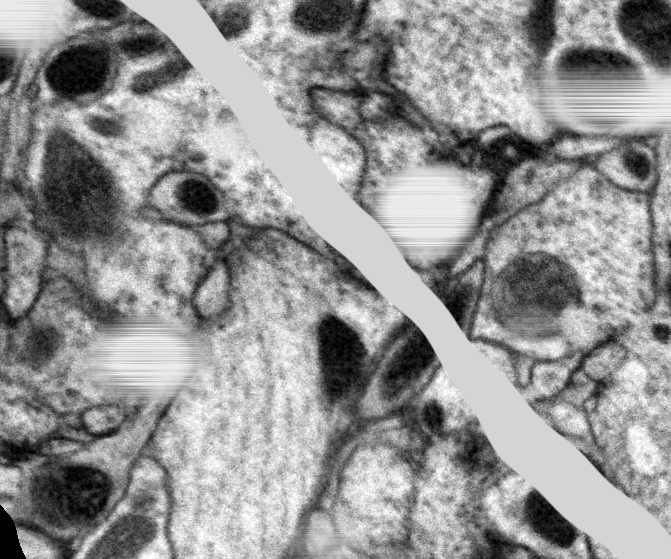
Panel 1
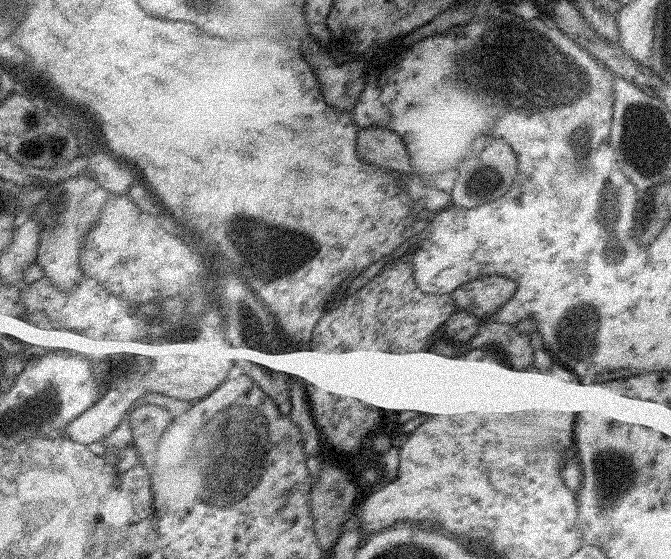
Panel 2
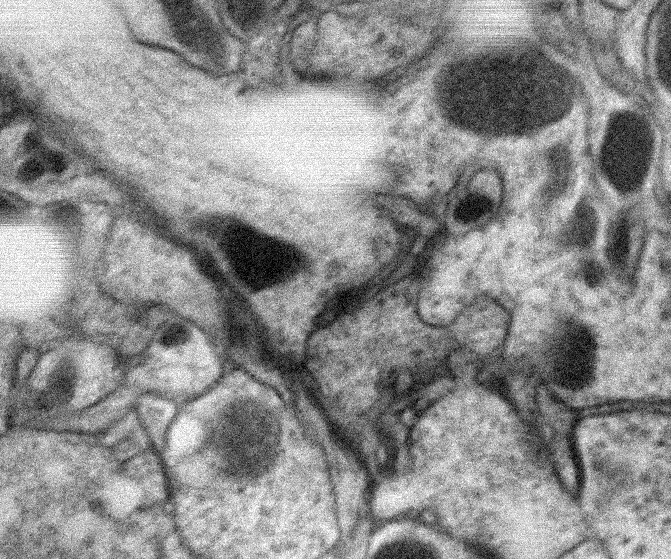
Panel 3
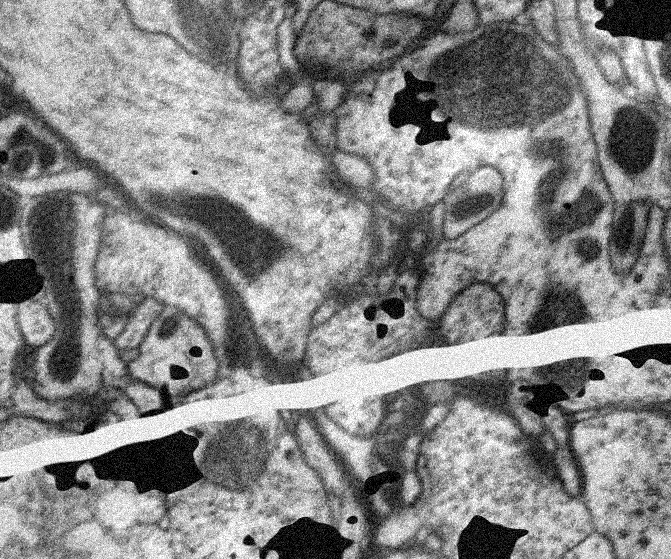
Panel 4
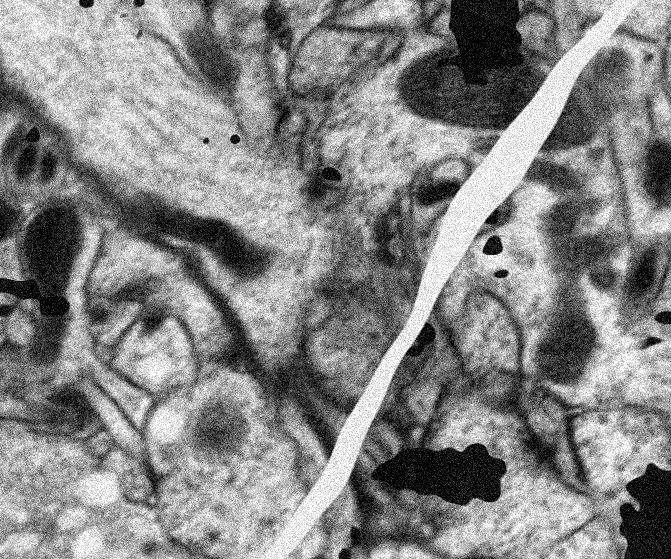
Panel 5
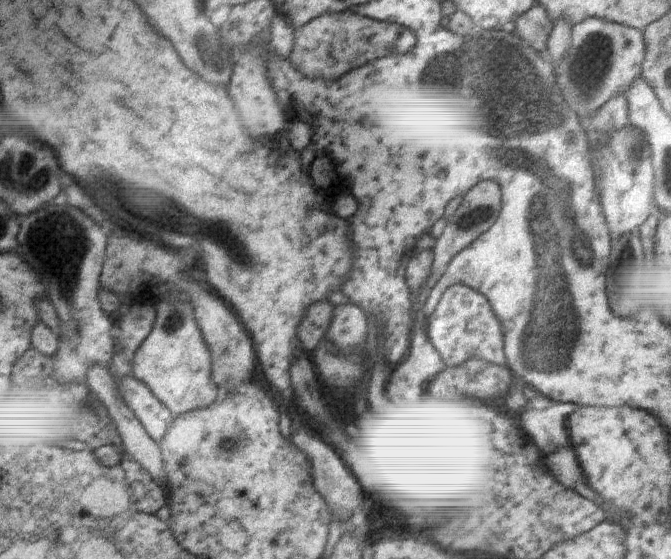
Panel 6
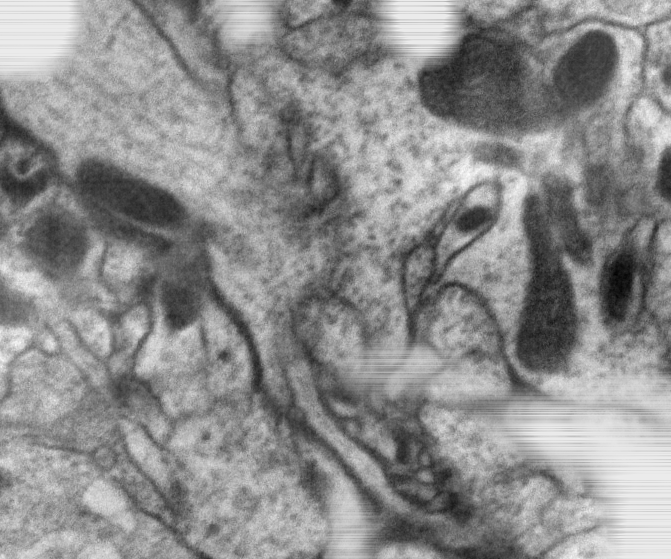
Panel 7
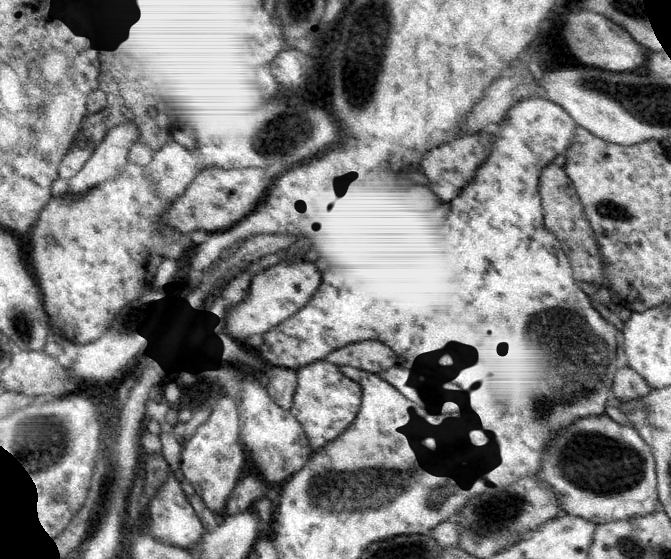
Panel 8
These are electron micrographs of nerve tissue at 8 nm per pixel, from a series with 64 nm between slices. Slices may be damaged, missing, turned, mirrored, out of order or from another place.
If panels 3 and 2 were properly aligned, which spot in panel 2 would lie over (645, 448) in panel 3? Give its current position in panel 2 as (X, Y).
(646, 443)

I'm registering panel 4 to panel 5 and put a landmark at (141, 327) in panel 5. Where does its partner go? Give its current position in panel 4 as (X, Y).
(158, 327)

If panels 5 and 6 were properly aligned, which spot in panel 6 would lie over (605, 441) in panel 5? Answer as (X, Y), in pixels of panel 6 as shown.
(604, 441)

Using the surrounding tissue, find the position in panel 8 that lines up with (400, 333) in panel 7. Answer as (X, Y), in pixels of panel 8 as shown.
(301, 356)

